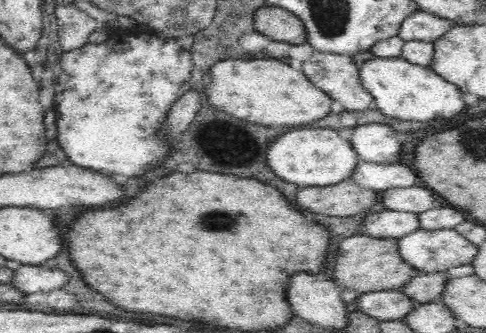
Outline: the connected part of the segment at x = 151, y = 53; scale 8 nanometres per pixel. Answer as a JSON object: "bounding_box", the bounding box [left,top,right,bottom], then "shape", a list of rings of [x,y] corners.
{"bounding_box":[53,30,192,176],"shape":[[[134,30],[130,33],[129,31],[122,32],[122,40],[120,42],[118,42],[118,40],[116,40],[116,42],[110,40],[110,48],[108,48],[106,44],[90,44],[71,51],[63,51],[60,57],[60,66],[57,69],[57,84],[55,88],[55,98],[53,100],[53,111],[56,115],[57,126],[57,137],[55,140],[64,151],[64,154],[66,154],[67,160],[70,160],[72,164],[76,164],[76,166],[80,168],[90,168],[95,171],[102,170],[102,172],[122,174],[122,176],[136,176],[136,174],[142,174],[148,166],[158,164],[158,162],[166,156],[168,148],[164,146],[164,140],[158,142],[154,134],[156,134],[156,130],[162,126],[162,120],[164,120],[166,112],[170,110],[170,104],[178,100],[185,92],[191,90],[189,80],[192,79],[192,68],[192,54],[180,46],[175,39],[165,39],[162,37],[154,37],[153,35],[148,36],[148,34],[140,34],[140,36],[138,36]]]}

